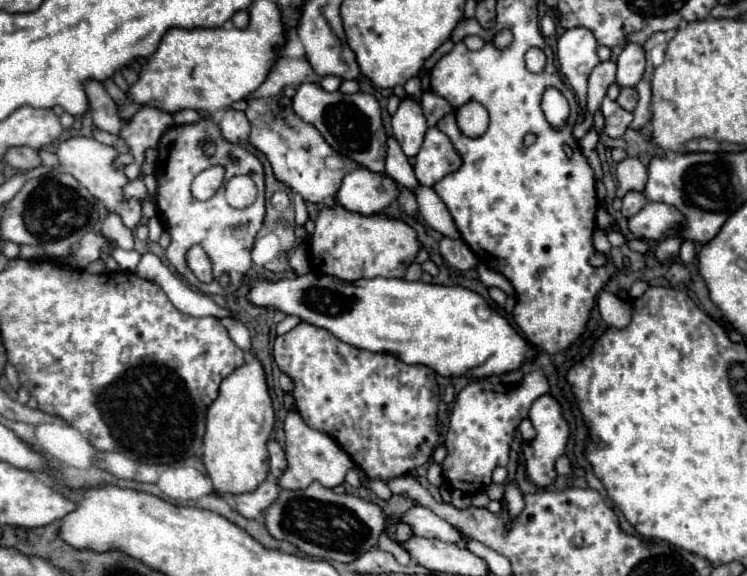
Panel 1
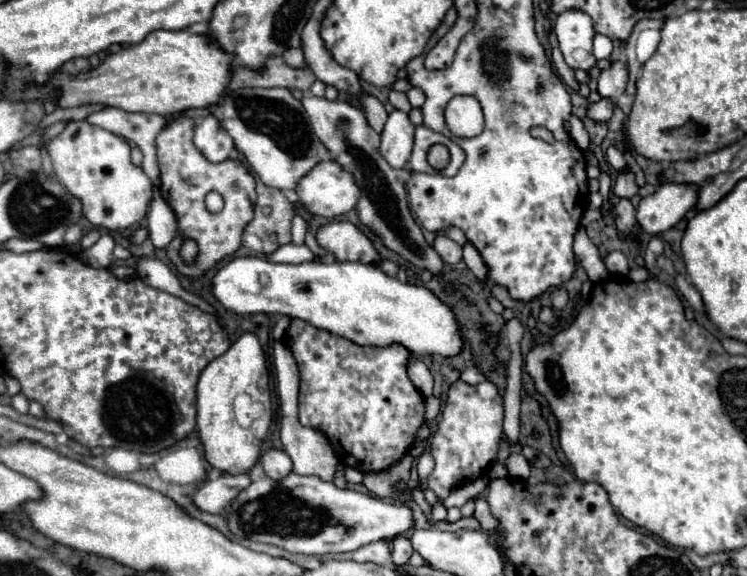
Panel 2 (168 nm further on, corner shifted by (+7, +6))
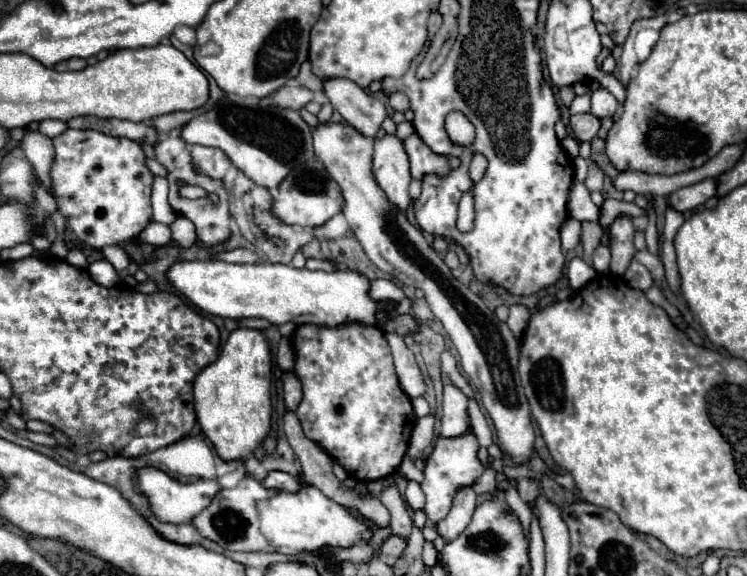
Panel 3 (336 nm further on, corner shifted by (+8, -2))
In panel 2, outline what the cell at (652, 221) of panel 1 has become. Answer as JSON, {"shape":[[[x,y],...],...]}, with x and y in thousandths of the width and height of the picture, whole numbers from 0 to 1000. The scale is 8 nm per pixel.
{"shape":[[[893,314],[871,342],[858,345],[853,363],[853,387],[869,408],[882,408],[904,394],[917,370],[933,352],[936,325],[928,318]]]}

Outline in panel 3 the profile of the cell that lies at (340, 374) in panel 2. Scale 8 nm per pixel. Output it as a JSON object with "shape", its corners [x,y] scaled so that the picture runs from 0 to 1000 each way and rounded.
{"shape":[[[399,564],[388,585],[388,595],[396,616],[394,648],[404,661],[407,679],[404,700],[396,710],[407,755],[426,769],[477,835],[501,835],[525,825],[546,783],[557,720],[549,689],[533,665],[522,599],[514,578],[506,568],[487,564],[458,564],[450,571]]]}

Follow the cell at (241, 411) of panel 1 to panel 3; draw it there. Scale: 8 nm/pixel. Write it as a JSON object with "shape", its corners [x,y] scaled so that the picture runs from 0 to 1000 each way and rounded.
{"shape":[[[343,571],[308,578],[295,620],[260,661],[262,731],[297,800],[327,800],[361,748],[361,602]]]}

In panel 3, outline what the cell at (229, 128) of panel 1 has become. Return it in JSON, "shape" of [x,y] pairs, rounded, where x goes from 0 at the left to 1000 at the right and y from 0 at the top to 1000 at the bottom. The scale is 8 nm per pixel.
{"shape":[[[257,252],[254,266],[257,266],[257,280],[260,280],[262,293],[284,311],[297,311],[311,286],[308,276],[303,273],[303,266],[297,259],[289,259],[289,255]]]}

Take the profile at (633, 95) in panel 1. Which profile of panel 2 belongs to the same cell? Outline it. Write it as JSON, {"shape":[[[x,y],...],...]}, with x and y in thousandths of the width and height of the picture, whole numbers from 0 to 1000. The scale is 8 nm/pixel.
{"shape":[[[805,172],[799,179],[791,179],[786,189],[786,203],[799,214],[815,210],[818,200],[821,200],[821,175],[818,172]]]}

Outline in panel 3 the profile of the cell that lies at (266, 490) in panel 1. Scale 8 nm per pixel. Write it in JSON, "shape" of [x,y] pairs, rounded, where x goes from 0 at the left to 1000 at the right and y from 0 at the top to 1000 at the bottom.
{"shape":[[[187,814],[179,828],[179,842],[187,856],[193,856],[203,877],[203,887],[214,905],[228,905],[228,908],[254,908],[262,894],[268,894],[289,863],[289,856],[297,849],[292,835],[286,832],[265,832],[260,839],[238,839],[228,825],[212,814]]]}

